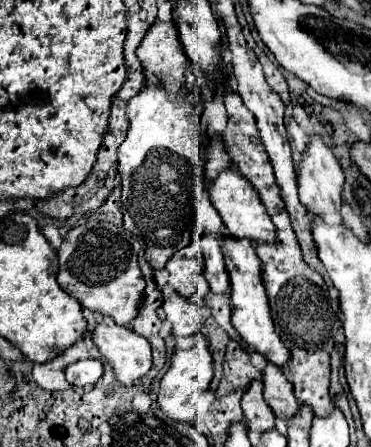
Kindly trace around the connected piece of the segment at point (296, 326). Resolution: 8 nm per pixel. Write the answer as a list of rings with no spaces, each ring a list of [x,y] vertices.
[[[282,211],[274,215],[272,221],[276,225],[276,239],[272,245],[268,243],[256,245],[256,253],[264,263],[264,285],[270,299],[274,327],[282,343],[290,351],[288,369],[292,373],[294,395],[298,403],[310,405],[316,415],[324,417],[334,407],[328,395],[328,383],[330,383],[330,351],[336,345],[334,337],[338,335],[340,325],[338,317],[340,305],[336,297],[330,297],[324,279],[304,263],[302,249],[296,241],[288,213]]]

